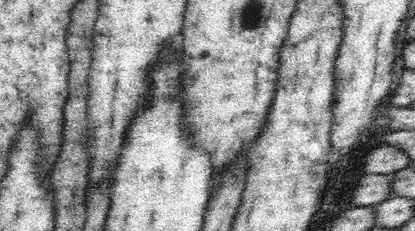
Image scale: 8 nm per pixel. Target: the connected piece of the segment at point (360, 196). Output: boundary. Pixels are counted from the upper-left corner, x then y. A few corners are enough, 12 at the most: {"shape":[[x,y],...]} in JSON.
{"shape":[[362,174],[349,199],[369,207],[393,196],[387,175]]}

